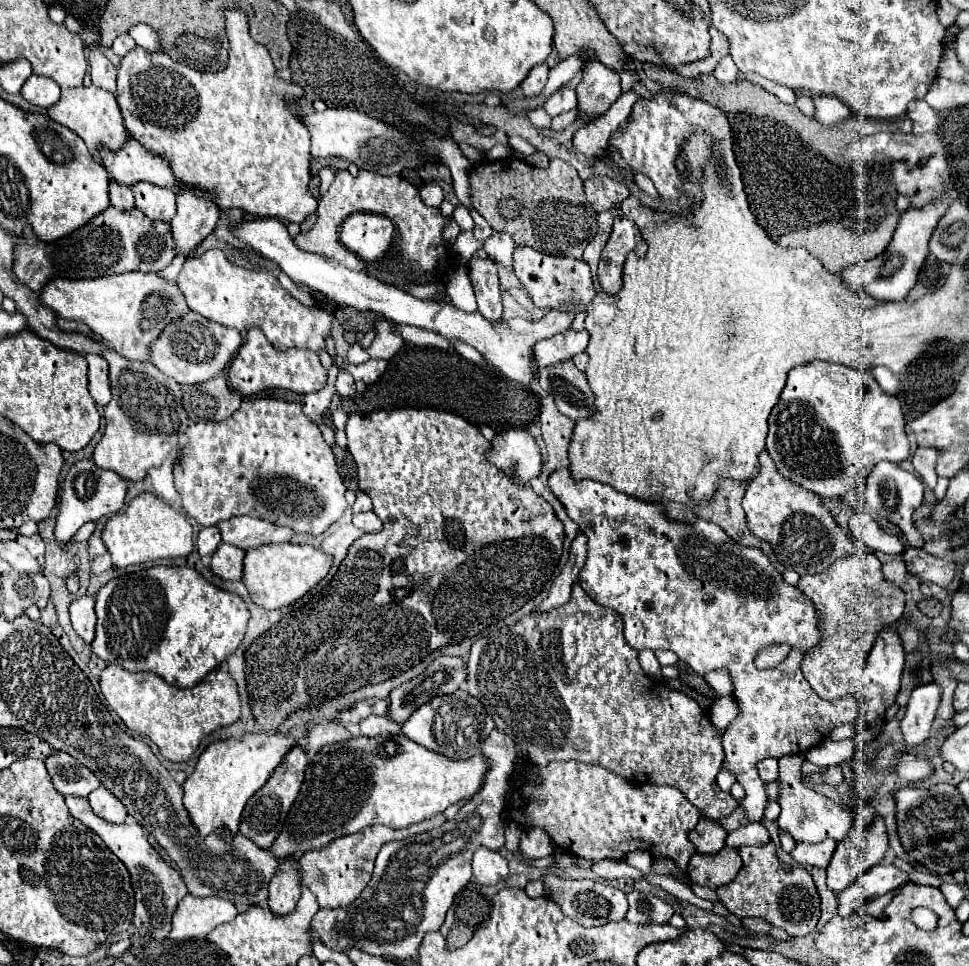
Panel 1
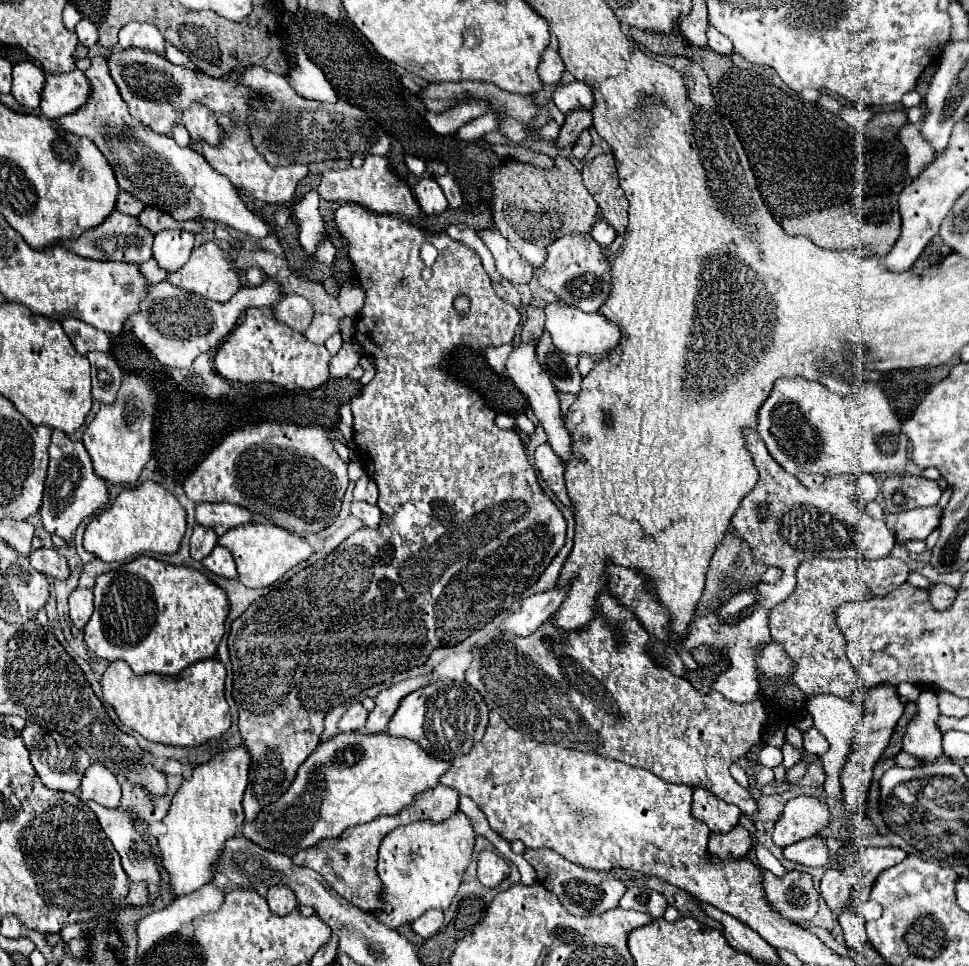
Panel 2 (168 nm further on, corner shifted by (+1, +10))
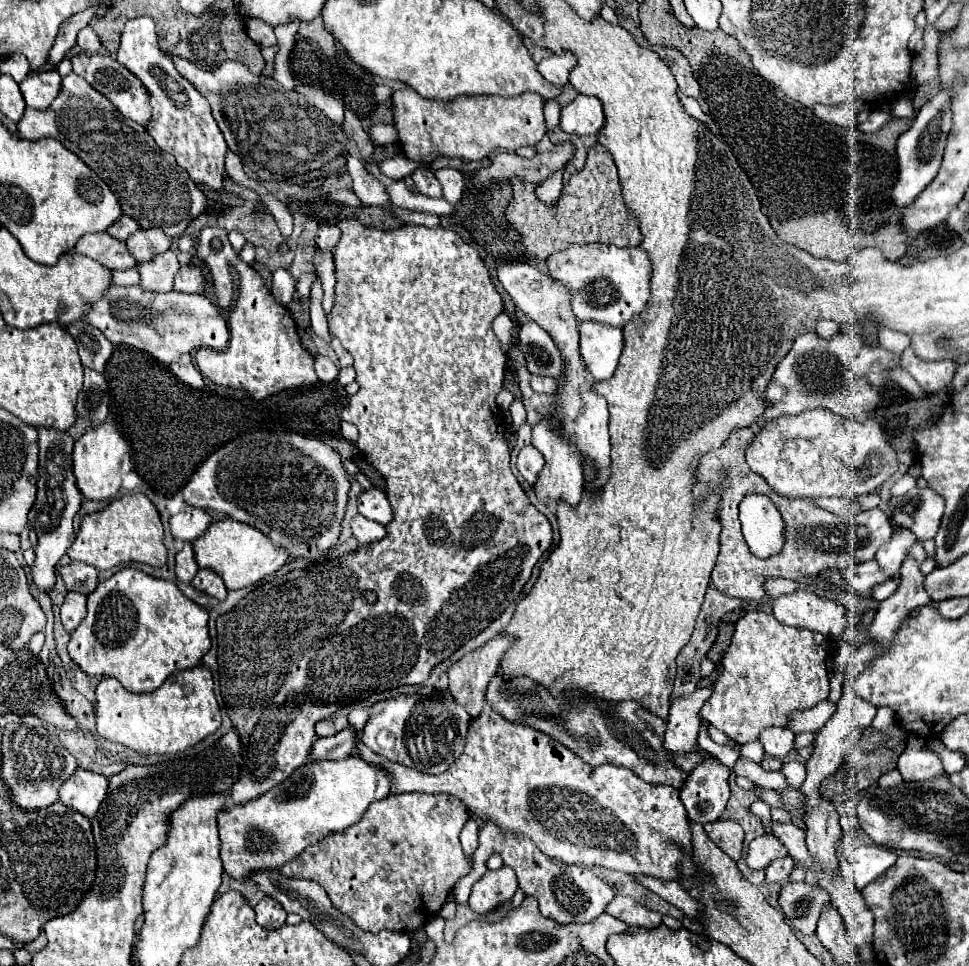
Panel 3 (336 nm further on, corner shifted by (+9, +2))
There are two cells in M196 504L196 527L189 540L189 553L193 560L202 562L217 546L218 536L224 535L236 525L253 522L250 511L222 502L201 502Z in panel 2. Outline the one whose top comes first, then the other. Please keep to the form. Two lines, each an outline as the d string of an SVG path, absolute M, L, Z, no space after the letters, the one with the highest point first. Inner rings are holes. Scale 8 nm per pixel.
M227 501L195 504L197 525L210 528L219 536L224 535L236 525L253 522L253 514L240 505L227 503Z
M196 525L189 540L189 553L193 560L202 562L217 546L219 535L210 528Z

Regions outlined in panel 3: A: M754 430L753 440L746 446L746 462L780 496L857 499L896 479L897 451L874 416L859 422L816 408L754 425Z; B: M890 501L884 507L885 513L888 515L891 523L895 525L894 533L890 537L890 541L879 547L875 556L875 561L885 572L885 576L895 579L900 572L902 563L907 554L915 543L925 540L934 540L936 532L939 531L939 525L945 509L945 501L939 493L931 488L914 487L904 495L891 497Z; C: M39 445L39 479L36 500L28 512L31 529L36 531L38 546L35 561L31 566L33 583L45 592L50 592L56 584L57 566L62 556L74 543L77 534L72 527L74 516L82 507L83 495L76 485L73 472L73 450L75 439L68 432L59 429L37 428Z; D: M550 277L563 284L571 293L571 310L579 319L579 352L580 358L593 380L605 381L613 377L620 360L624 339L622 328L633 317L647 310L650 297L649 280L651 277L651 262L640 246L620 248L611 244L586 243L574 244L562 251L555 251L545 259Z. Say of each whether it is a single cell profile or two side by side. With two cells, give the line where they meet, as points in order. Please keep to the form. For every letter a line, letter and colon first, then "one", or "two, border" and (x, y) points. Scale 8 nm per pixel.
A: one
B: two, border (895, 527), (907, 528), (918, 540)
C: one
D: two, border (579, 322), (587, 319), (596, 320), (621, 328)

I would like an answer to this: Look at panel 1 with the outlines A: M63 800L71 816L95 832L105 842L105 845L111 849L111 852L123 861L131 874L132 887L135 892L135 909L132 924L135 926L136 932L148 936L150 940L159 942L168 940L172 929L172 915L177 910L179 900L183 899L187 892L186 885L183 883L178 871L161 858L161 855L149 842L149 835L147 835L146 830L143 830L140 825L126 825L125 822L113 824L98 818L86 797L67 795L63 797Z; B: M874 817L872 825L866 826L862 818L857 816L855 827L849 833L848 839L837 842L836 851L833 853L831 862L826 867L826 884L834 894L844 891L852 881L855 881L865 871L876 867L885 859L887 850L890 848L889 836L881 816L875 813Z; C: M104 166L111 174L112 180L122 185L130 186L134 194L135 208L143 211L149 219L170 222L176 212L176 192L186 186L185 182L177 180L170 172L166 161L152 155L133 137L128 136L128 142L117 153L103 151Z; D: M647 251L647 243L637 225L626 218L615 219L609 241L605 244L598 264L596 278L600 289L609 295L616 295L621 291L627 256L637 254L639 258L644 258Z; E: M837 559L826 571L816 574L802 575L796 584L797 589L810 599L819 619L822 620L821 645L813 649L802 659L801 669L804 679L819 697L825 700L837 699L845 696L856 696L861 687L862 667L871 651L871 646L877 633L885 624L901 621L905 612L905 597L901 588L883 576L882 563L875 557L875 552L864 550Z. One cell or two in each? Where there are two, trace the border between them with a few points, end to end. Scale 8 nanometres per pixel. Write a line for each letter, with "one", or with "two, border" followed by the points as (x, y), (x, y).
A: one
B: one
C: two, border (129, 185), (134, 182), (147, 181), (169, 186), (175, 192)
D: one
E: one

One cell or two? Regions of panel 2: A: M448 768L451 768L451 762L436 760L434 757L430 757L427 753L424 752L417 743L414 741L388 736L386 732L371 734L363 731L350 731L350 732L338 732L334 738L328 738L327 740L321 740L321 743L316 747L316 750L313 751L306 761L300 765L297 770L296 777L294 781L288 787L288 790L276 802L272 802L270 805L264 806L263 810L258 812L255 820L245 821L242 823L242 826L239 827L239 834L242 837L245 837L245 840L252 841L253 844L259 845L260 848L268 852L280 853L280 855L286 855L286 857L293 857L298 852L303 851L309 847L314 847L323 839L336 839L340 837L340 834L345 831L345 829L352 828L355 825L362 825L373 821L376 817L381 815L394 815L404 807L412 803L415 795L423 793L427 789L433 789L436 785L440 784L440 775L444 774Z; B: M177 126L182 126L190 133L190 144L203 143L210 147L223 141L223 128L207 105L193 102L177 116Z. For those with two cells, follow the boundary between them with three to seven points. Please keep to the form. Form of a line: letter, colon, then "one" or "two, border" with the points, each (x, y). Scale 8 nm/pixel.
A: one
B: one

